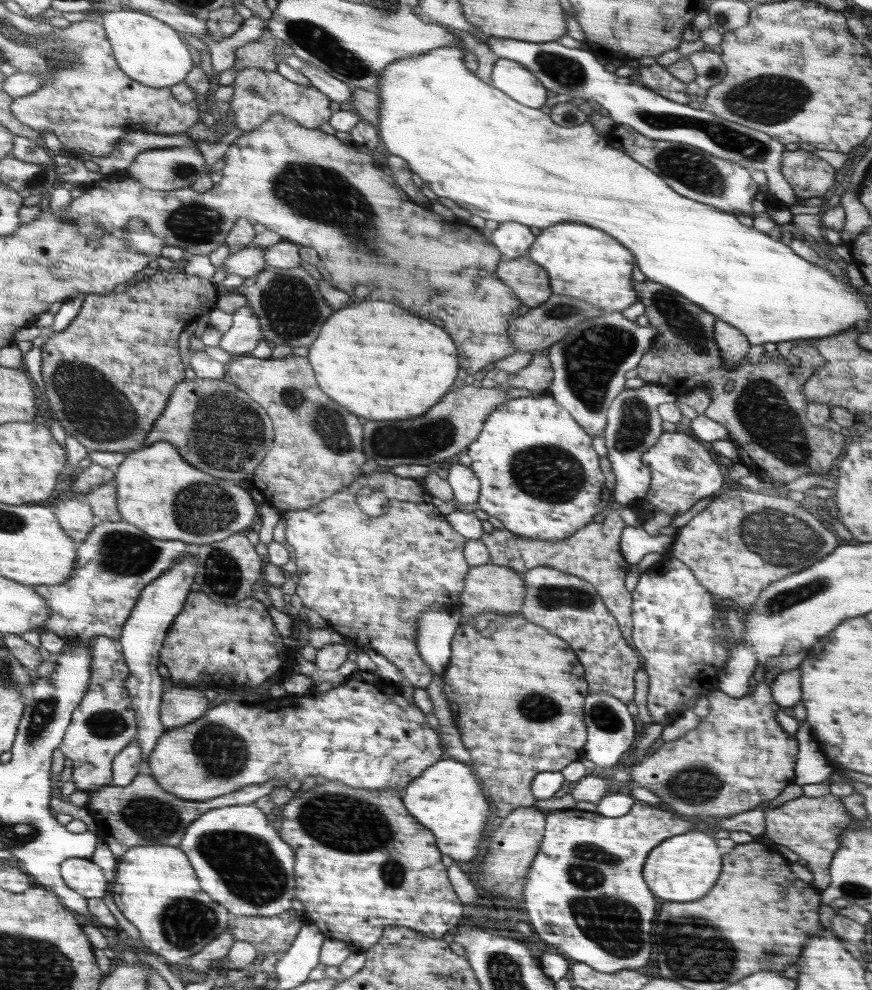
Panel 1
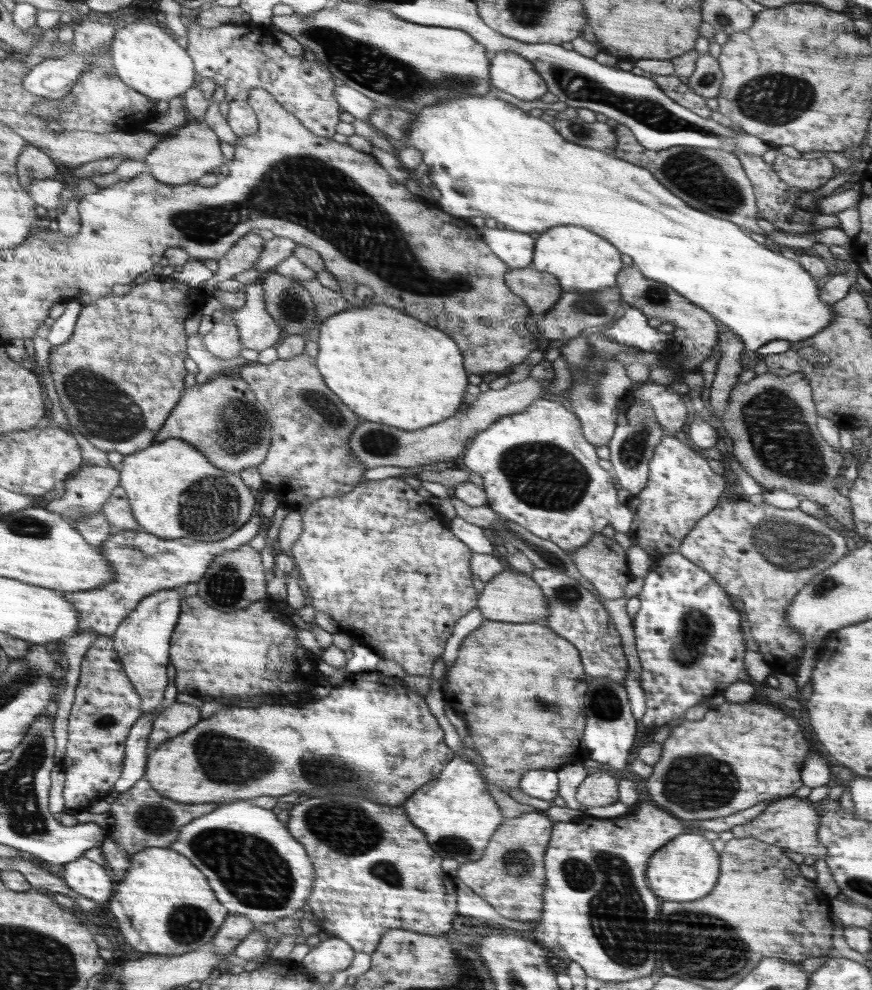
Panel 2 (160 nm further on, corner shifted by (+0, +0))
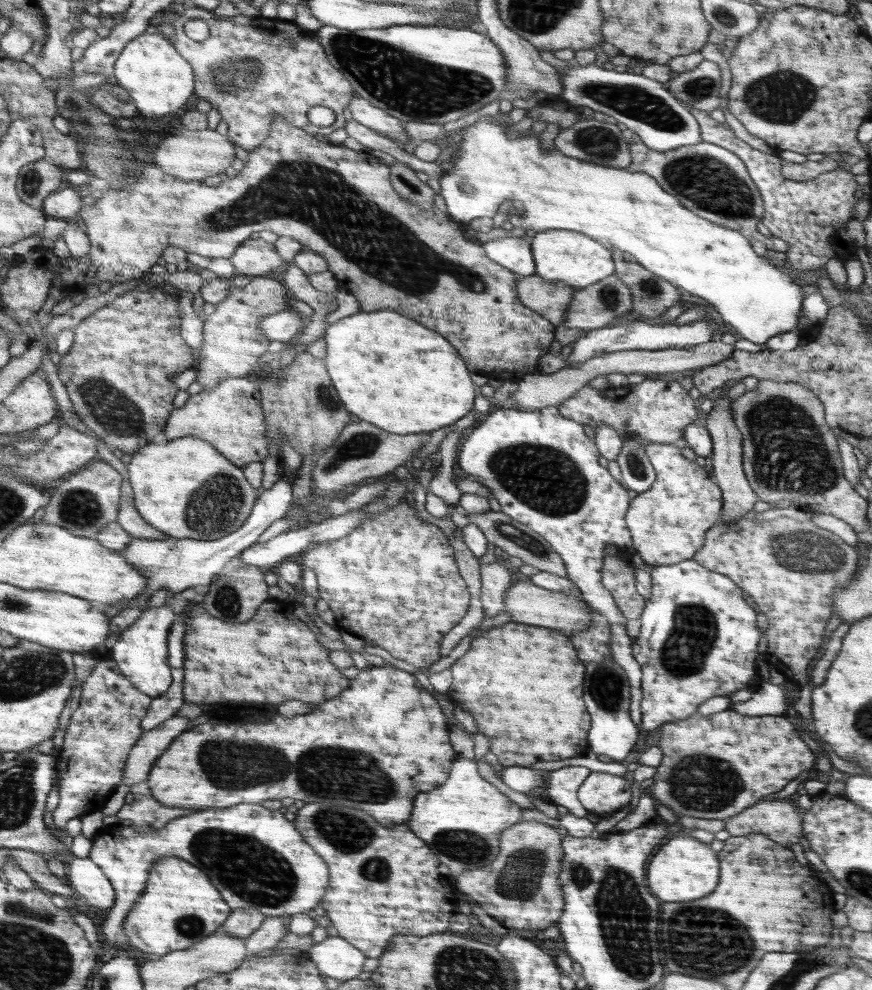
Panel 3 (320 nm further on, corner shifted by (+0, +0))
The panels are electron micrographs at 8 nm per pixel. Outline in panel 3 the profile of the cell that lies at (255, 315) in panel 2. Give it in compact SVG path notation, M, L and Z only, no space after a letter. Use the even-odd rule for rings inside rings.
M290 310L274 312L270 317L262 317L258 328L262 336L266 336L268 340L287 344L304 329L305 324L306 320L296 314L296 311Z

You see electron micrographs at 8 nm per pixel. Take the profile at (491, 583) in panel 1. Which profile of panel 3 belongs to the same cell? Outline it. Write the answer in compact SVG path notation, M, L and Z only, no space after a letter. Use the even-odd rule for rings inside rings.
M530 580L512 583L506 593L504 613L508 613L514 622L558 630L568 636L587 630L591 625L592 608L580 597L550 592L535 586Z

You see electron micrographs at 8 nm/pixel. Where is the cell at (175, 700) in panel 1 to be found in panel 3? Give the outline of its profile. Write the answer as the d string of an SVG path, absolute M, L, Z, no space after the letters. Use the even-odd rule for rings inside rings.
M174 715L160 726L144 732L125 762L123 784L132 788L138 785L138 782L144 782L156 758L160 757L177 737L188 730L189 721L186 717Z

